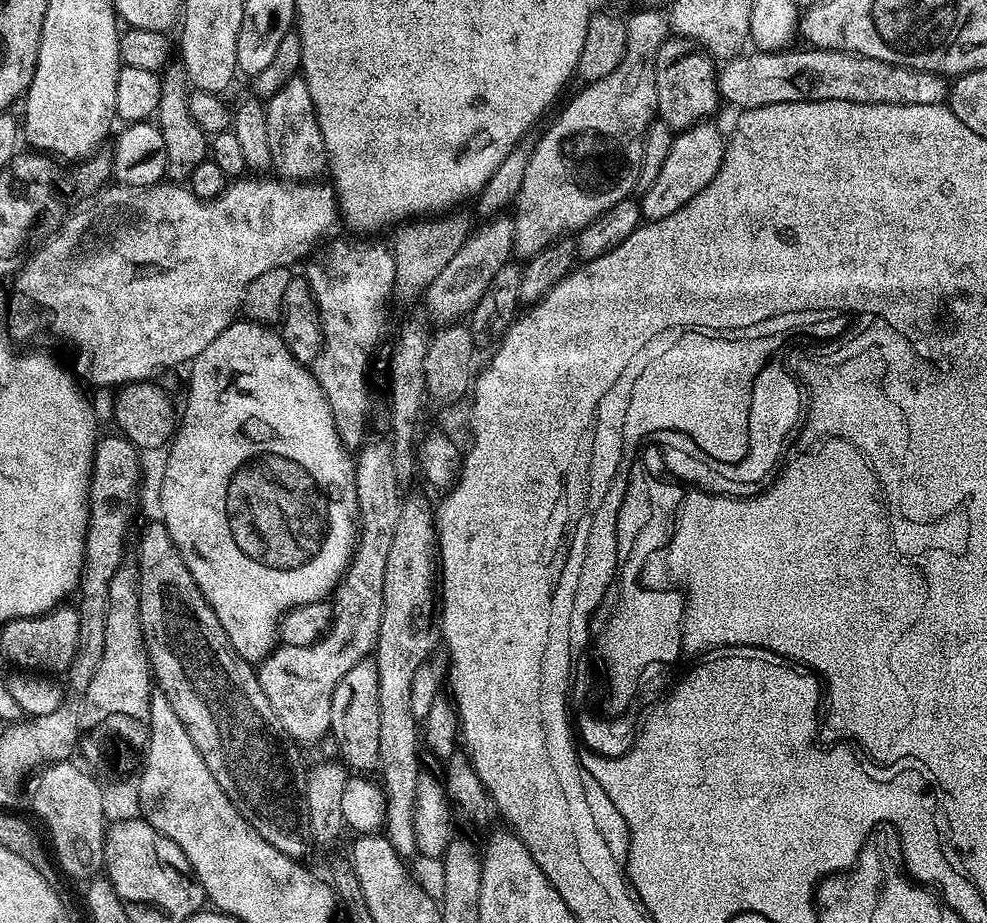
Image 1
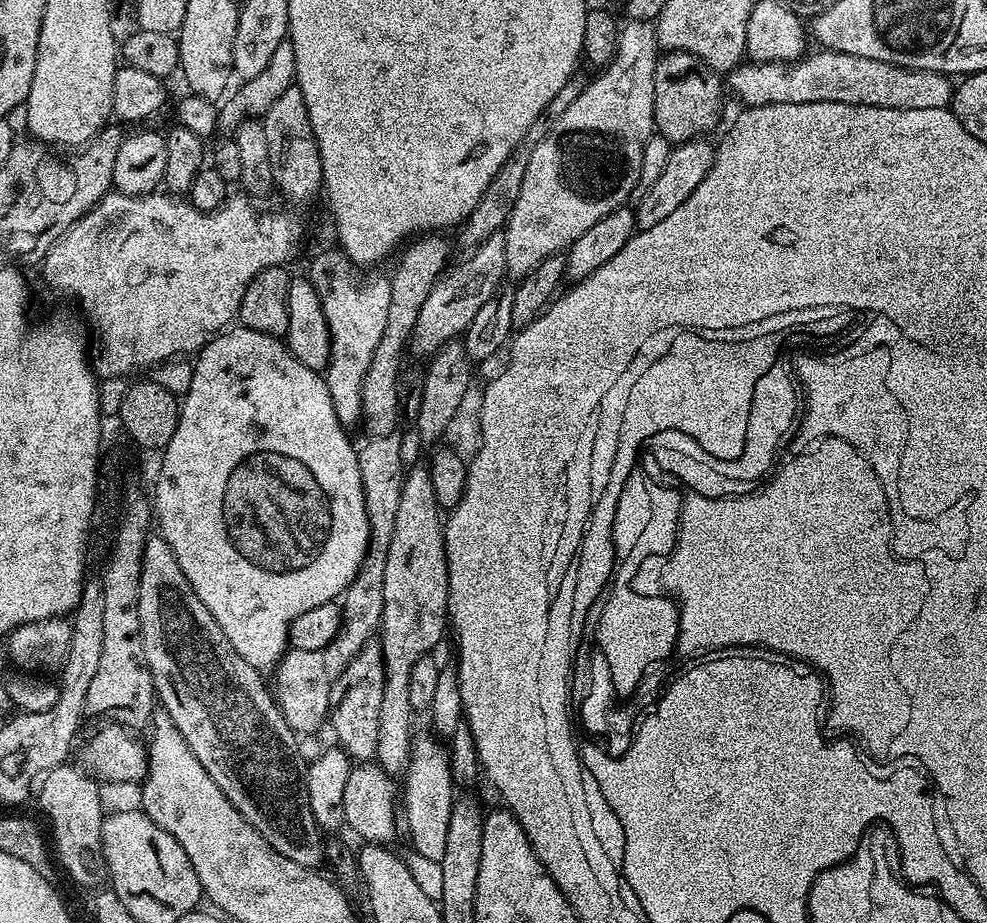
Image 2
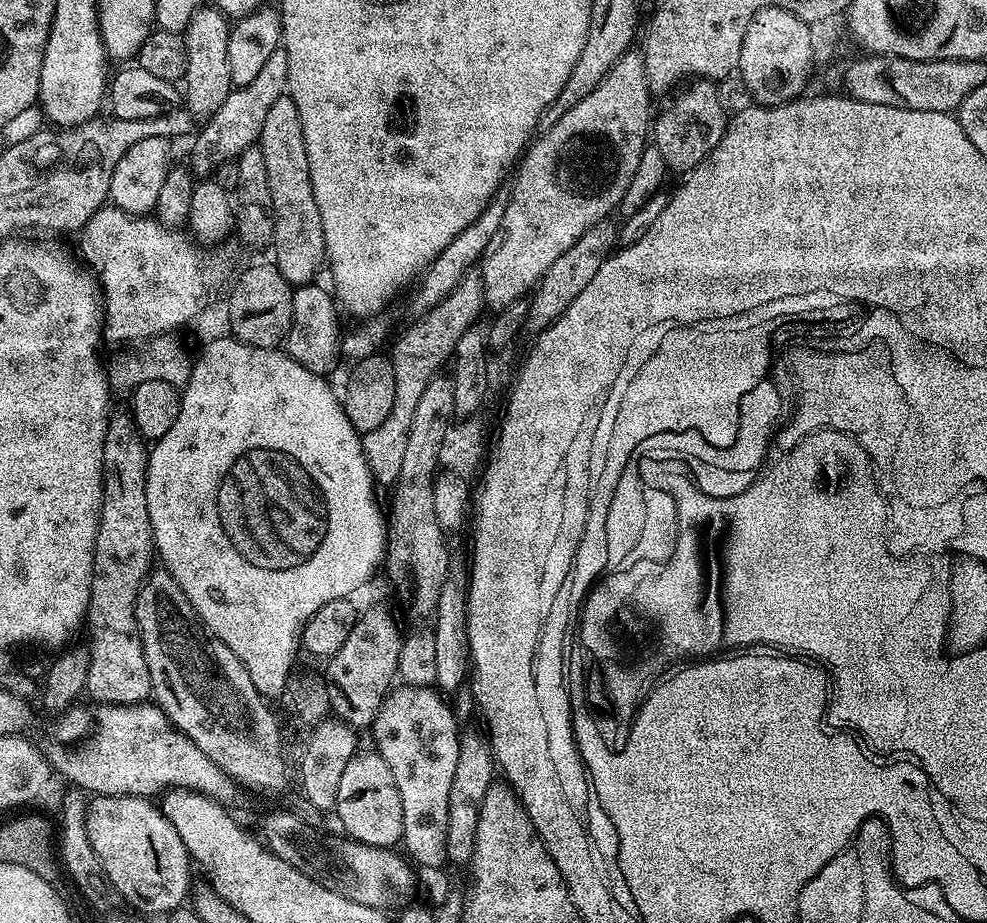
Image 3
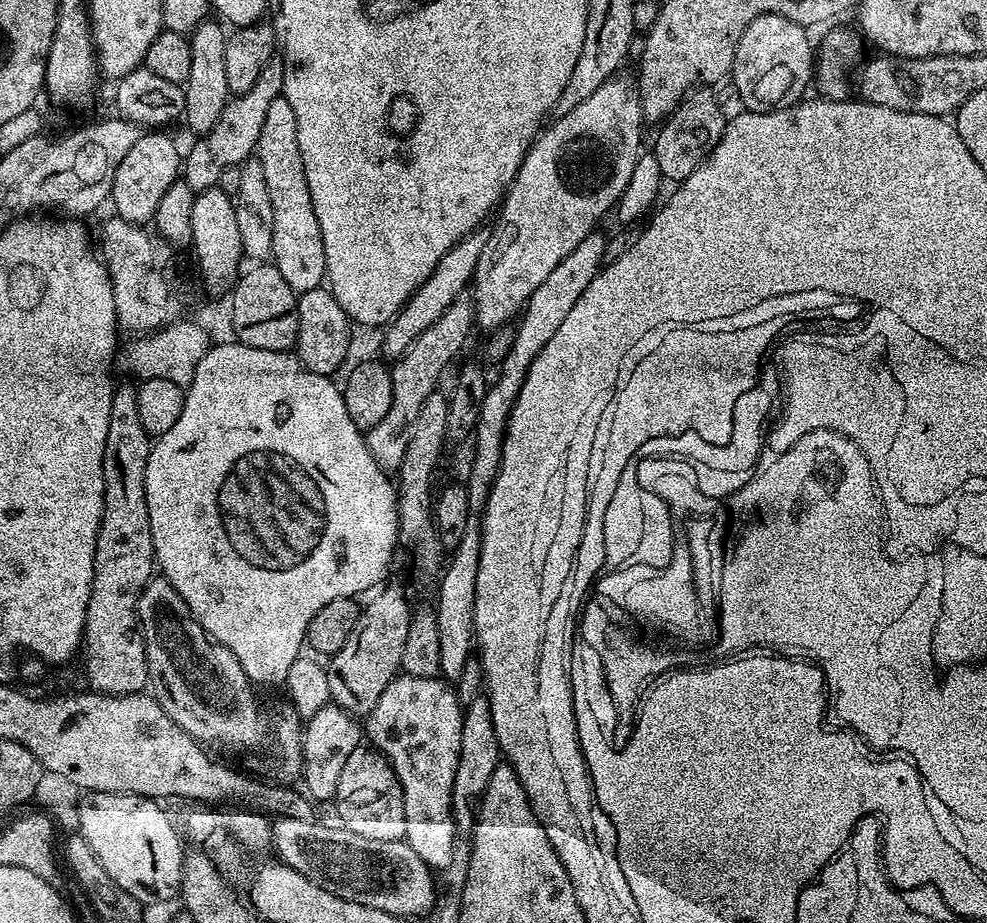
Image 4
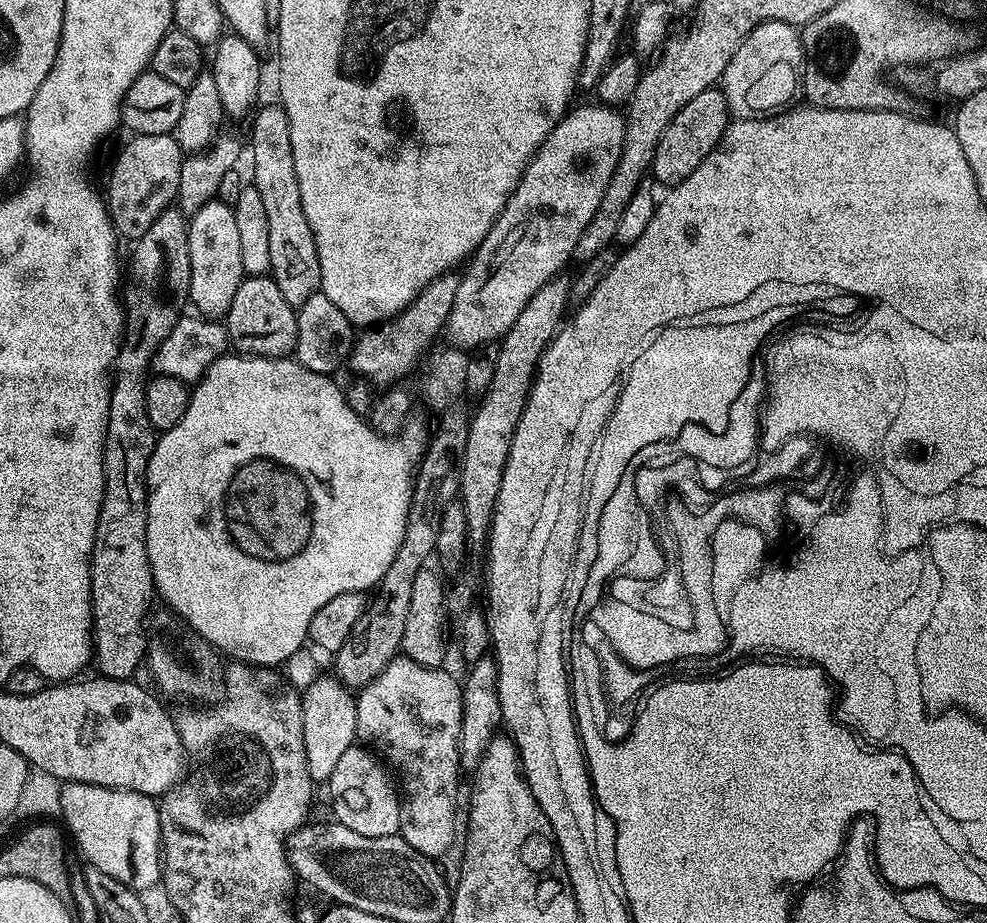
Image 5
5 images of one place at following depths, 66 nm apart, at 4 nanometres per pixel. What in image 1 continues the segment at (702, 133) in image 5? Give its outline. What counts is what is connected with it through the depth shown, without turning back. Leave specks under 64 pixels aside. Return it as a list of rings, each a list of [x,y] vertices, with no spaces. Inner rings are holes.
[[[669,38],[665,40],[660,52],[656,55],[656,93],[658,102],[656,111],[659,119],[664,120],[674,130],[690,128],[701,123],[719,104],[722,97],[717,81],[714,79],[714,68],[707,60],[709,57],[698,50],[691,40]]]

